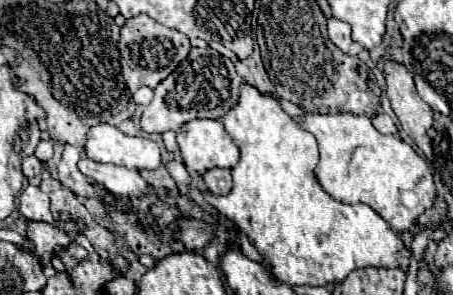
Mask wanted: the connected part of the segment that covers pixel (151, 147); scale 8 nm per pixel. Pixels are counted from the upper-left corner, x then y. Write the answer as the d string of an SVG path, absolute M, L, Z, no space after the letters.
M109 124L89 130L85 154L99 164L117 164L131 170L155 170L161 164L161 152L153 140L127 136Z

